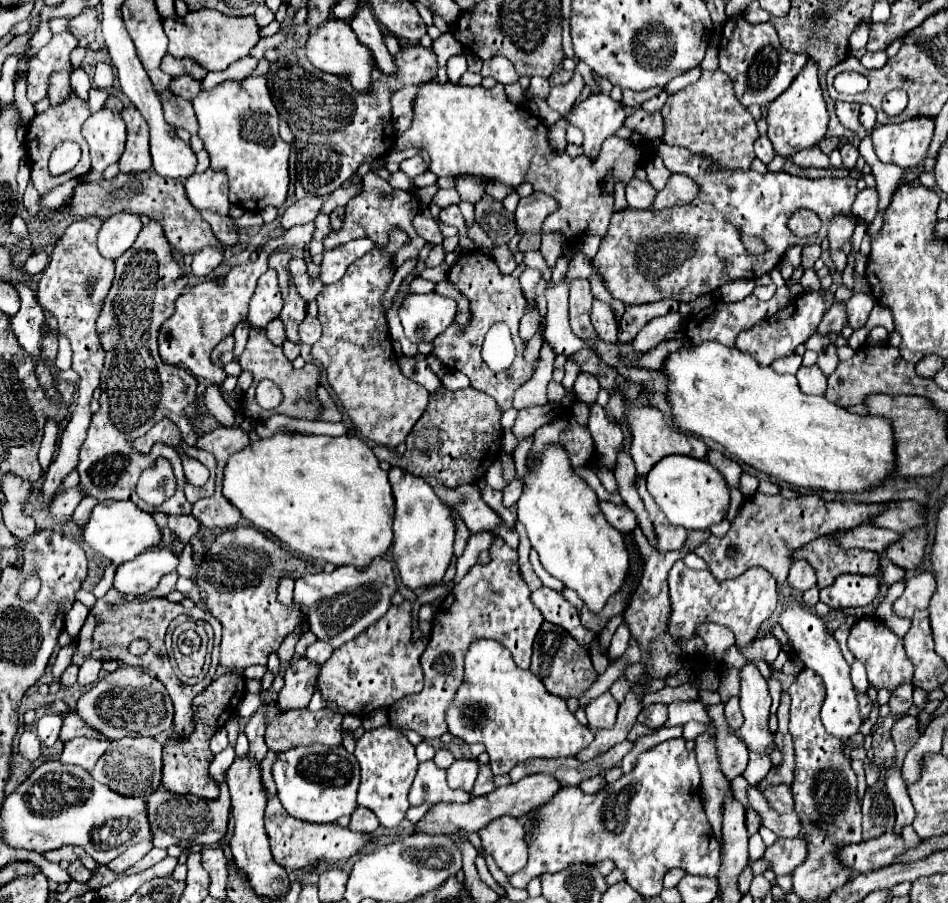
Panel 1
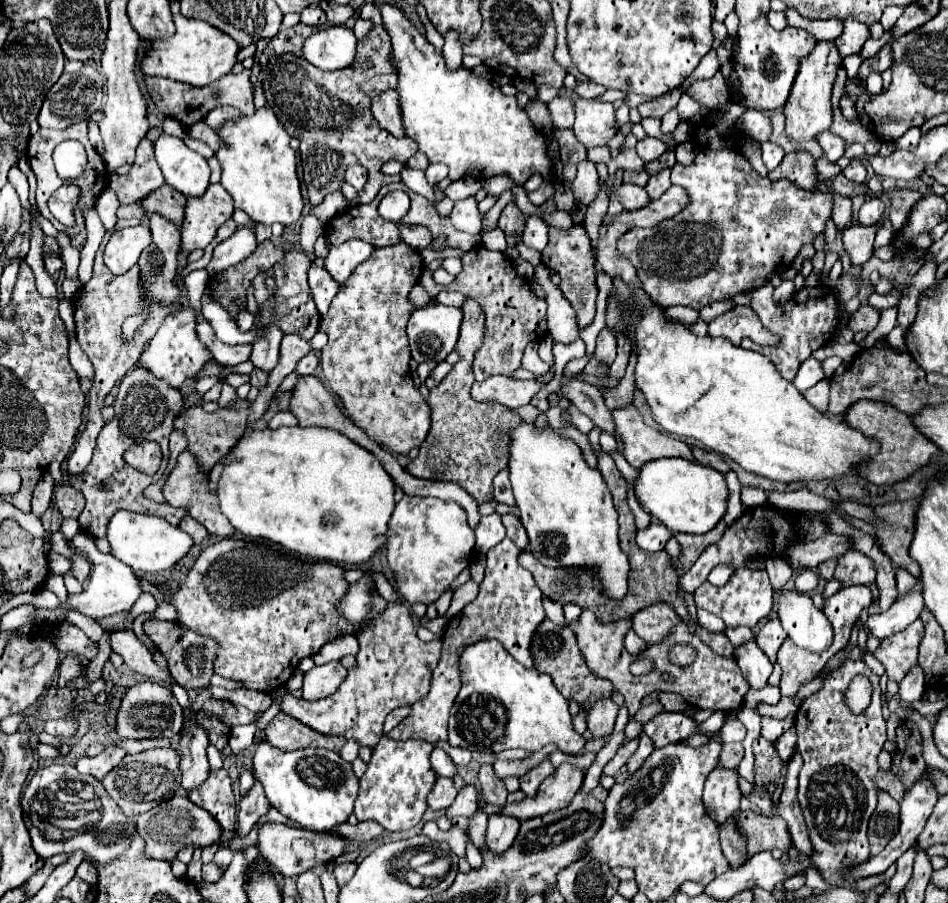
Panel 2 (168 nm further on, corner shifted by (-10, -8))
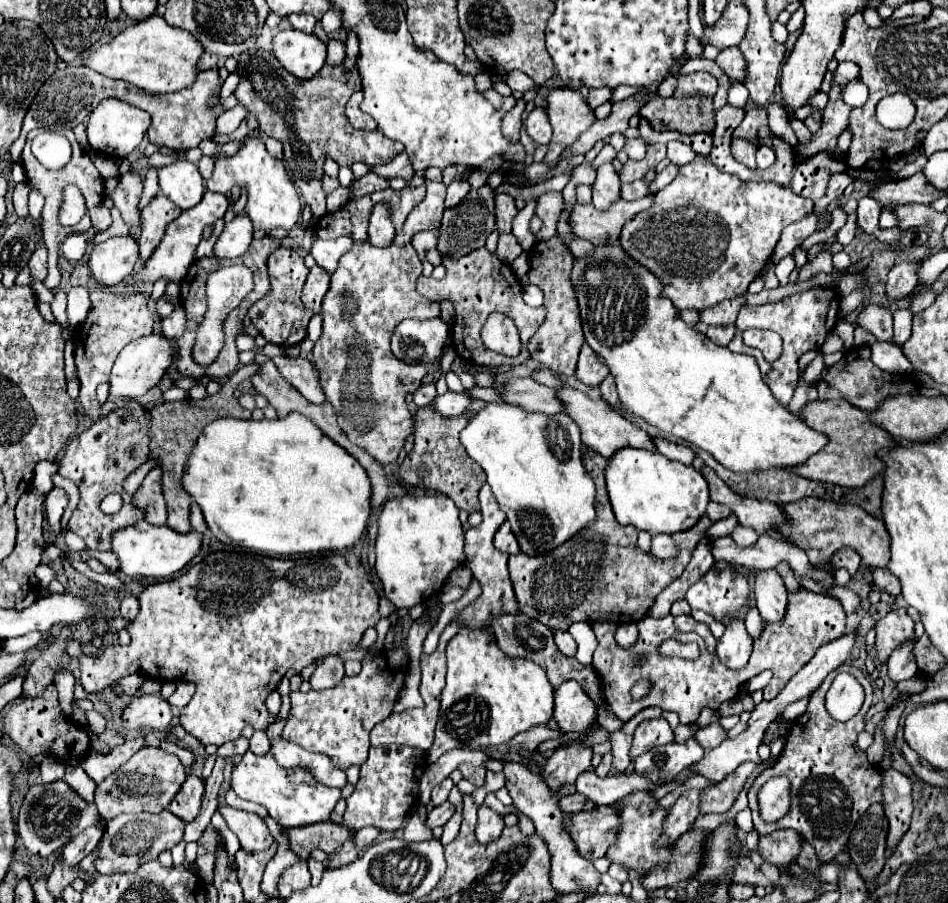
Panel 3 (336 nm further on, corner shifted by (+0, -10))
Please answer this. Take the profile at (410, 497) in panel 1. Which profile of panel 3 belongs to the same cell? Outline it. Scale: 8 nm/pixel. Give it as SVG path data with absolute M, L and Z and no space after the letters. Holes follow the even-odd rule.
M402 494L390 498L378 516L376 570L384 584L384 594L396 608L410 608L434 596L444 586L452 570L462 566L464 530L456 504L444 494Z

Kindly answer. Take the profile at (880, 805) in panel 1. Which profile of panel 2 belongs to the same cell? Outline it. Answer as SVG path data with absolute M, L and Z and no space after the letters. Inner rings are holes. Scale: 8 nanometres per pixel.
M882 790L878 794L878 808L874 810L870 818L870 828L868 828L872 856L880 854L888 844L888 840L898 832L898 824L900 824L898 810L900 810L898 802Z

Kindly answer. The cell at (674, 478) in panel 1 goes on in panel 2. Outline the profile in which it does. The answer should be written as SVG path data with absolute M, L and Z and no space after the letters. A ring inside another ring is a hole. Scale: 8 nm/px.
M662 458L652 460L642 468L636 482L636 498L648 514L656 516L674 534L706 534L726 514L728 486L724 476L714 468L684 458Z

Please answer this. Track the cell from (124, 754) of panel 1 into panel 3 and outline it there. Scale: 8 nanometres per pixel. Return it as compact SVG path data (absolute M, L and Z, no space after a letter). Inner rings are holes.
M142 748L138 750L116 774L108 776L96 788L96 808L104 820L112 820L122 812L150 812L158 814L168 808L174 796L180 792L186 780L186 768L174 756L162 748Z

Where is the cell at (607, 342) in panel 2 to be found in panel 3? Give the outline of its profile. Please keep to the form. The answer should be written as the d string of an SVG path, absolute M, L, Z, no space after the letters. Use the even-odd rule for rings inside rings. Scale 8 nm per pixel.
M586 344L580 350L580 358L578 358L578 366L576 366L576 378L580 382L584 382L586 386L600 386L600 382L608 376L608 370L604 370L604 366L600 366L600 362L596 362L596 356L592 354L592 348L588 348Z

